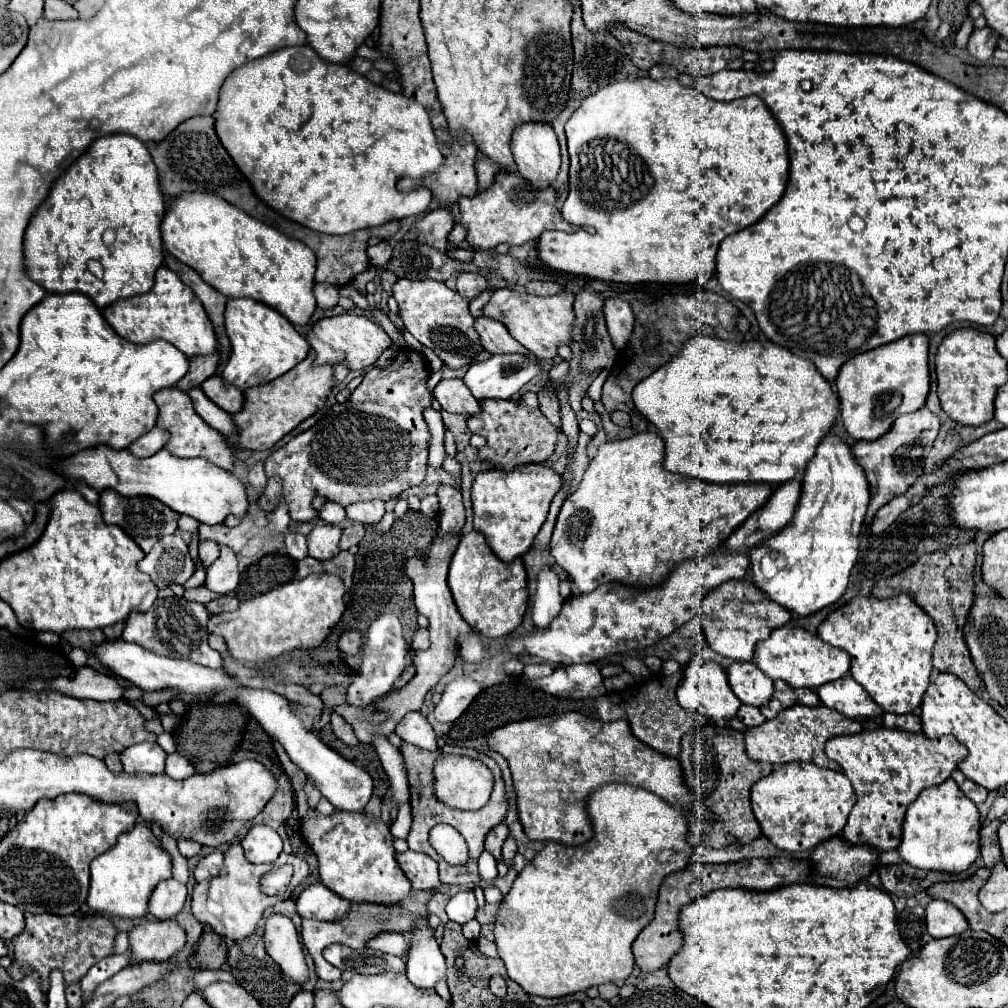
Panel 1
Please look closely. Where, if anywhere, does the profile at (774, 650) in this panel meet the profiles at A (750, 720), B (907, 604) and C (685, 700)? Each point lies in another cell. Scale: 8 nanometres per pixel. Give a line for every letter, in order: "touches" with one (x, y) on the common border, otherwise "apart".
A: apart
B: touches (836, 647)
C: apart

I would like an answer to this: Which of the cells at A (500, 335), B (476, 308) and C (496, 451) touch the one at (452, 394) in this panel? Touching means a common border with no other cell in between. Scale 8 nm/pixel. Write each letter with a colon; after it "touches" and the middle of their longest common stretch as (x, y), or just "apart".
A: apart
B: apart
C: touches (478, 412)

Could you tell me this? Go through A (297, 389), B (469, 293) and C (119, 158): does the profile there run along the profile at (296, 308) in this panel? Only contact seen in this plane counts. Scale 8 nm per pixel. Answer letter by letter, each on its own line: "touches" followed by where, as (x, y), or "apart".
A: apart
B: apart
C: touches (160, 227)

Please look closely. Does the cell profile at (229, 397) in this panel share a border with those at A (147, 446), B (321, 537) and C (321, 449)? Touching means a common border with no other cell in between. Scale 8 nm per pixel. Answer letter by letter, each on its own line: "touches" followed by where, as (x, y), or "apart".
A: apart
B: apart
C: apart

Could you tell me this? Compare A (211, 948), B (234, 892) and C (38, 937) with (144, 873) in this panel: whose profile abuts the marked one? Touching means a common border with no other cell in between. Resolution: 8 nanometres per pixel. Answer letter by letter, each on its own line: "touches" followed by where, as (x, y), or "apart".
A: apart
B: apart
C: touches (103, 915)

